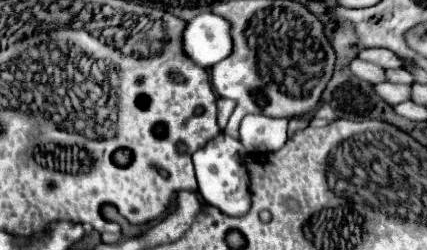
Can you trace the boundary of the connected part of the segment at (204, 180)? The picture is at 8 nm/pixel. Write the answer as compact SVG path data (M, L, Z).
M220 133L212 141L208 141L202 149L192 155L198 179L198 193L200 197L218 207L226 215L244 215L250 209L250 195L248 195L248 173L242 157L246 157L246 149L230 135Z

